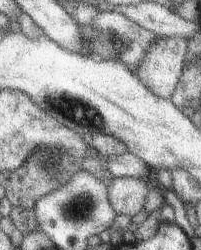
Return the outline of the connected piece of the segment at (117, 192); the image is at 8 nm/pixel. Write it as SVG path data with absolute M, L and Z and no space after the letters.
M120 177L108 183L108 201L112 203L114 213L134 217L144 209L144 197L154 183L134 177Z

